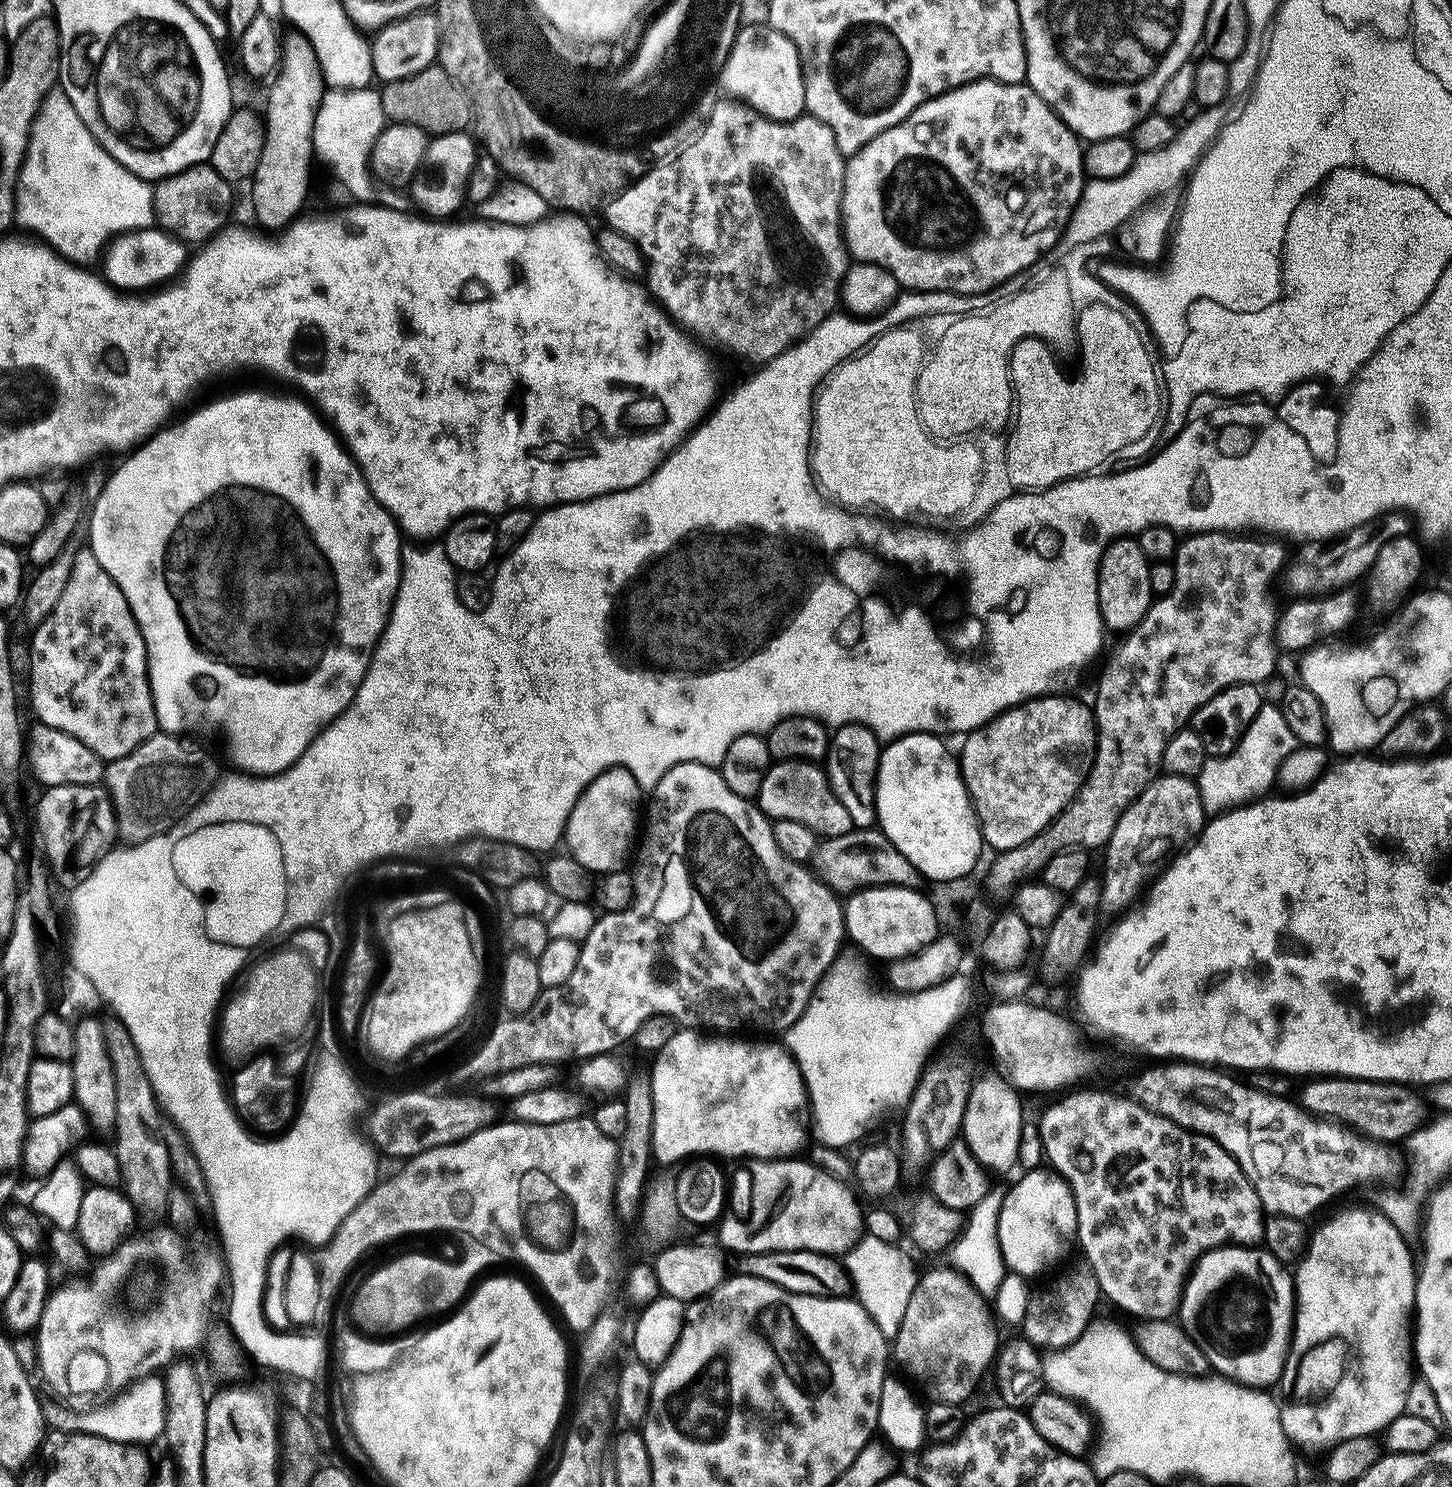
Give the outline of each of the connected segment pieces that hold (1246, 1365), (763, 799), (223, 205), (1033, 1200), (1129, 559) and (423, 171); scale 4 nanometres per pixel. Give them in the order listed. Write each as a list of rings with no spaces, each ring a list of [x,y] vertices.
[[[1225,1246],[1216,1248],[1213,1252],[1205,1252],[1199,1260],[1196,1261],[1195,1268],[1192,1269],[1184,1285],[1184,1294],[1180,1298],[1178,1309],[1178,1323],[1183,1328],[1184,1333],[1195,1342],[1202,1354],[1208,1359],[1209,1365],[1213,1369],[1217,1368],[1221,1377],[1235,1380],[1237,1384],[1243,1384],[1257,1390],[1267,1389],[1267,1384],[1275,1385],[1284,1372],[1284,1363],[1288,1357],[1288,1346],[1292,1343],[1292,1326],[1294,1323],[1294,1309],[1296,1307],[1296,1298],[1294,1295],[1294,1276],[1285,1265],[1280,1264],[1260,1246]]]
[[[781,760],[773,763],[766,778],[762,778],[762,790],[758,797],[758,807],[773,821],[789,820],[802,822],[817,837],[841,836],[853,831],[850,814],[834,794],[828,784],[825,769],[819,763],[806,760]]]
[[[208,162],[196,164],[173,176],[166,176],[152,190],[155,223],[181,242],[203,245],[229,223],[228,211],[232,208],[232,192],[233,185],[220,177]]]
[[[1028,1170],[1024,1177],[1011,1189],[1005,1191],[1004,1201],[998,1218],[998,1242],[1004,1263],[1015,1275],[1025,1278],[1036,1276],[1047,1268],[1052,1268],[1071,1248],[1074,1248],[1076,1235],[1076,1203],[1072,1197],[1072,1188],[1067,1180],[1055,1171]]]
[[[1117,538],[1105,546],[1098,574],[1100,619],[1105,629],[1112,631],[1113,628],[1119,634],[1124,634],[1142,622],[1154,599],[1149,563],[1146,554],[1142,554],[1142,546],[1138,546],[1135,538]]]
[[[467,131],[462,132],[451,132],[450,134],[442,134],[441,136],[432,136],[428,142],[428,149],[426,150],[426,154],[424,155],[424,160],[420,164],[420,171],[416,173],[412,178],[412,182],[410,185],[410,191],[412,191],[412,200],[417,204],[418,207],[421,208],[419,211],[423,213],[425,217],[428,218],[452,218],[456,211],[459,210],[460,207],[463,206],[464,200],[466,201],[466,197],[468,196],[468,186],[472,182],[472,177],[474,173],[477,171],[476,168],[476,148],[478,152],[478,144],[475,139],[471,135],[468,137],[469,133]]]

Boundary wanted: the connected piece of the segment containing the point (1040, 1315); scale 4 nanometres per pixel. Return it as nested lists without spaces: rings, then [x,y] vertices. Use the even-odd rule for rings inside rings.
[[[1090,1270],[1068,1272],[1060,1276],[1049,1288],[1041,1292],[1033,1291],[1028,1298],[1022,1321],[1023,1339],[1035,1344],[1037,1349],[1059,1350],[1068,1348],[1093,1323],[1092,1315],[1096,1312],[1096,1303],[1101,1303],[1102,1293],[1098,1278]]]

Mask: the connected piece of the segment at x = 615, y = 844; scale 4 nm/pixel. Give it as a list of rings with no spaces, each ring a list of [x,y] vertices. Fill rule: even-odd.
[[[607,768],[586,786],[570,814],[562,840],[565,845],[568,843],[567,851],[587,872],[607,874],[625,867],[624,859],[627,856],[629,859],[638,836],[638,821],[642,816],[640,796],[642,789],[629,768]]]

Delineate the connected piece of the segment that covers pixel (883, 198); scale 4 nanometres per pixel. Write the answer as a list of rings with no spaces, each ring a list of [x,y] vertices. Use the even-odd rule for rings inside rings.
[[[975,80],[969,84],[964,84],[960,88],[951,88],[949,92],[943,92],[940,96],[935,96],[932,100],[926,100],[910,113],[910,115],[898,122],[894,126],[890,126],[882,134],[878,134],[870,142],[866,142],[866,146],[862,146],[850,157],[847,157],[844,166],[844,197],[842,198],[842,206],[840,207],[840,215],[842,217],[842,227],[844,230],[844,243],[848,246],[849,257],[853,261],[862,264],[877,264],[886,269],[890,274],[894,274],[897,285],[901,289],[911,290],[914,292],[953,292],[955,296],[984,296],[991,293],[993,288],[999,284],[1005,284],[1012,276],[1019,276],[1027,273],[1028,267],[1039,258],[1043,252],[1048,252],[1052,247],[1060,244],[1060,235],[1064,232],[1064,228],[1068,224],[1072,212],[1076,208],[1076,204],[1080,201],[1080,195],[1084,189],[1086,177],[1084,175],[1084,148],[1082,141],[1075,132],[1066,127],[1057,116],[1056,111],[1039,96],[1027,82],[1023,84],[1003,84],[1001,80]]]

